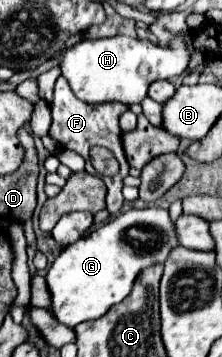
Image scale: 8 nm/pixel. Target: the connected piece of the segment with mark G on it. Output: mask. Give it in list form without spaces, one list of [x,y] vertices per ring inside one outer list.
[[[148,207],[142,211],[130,209],[128,213],[118,215],[86,235],[86,239],[62,249],[62,253],[54,259],[46,273],[46,285],[52,301],[50,315],[66,327],[98,319],[108,311],[108,307],[120,303],[128,295],[136,275],[144,267],[164,263],[168,251],[176,245],[174,223],[170,221],[168,211]]]

